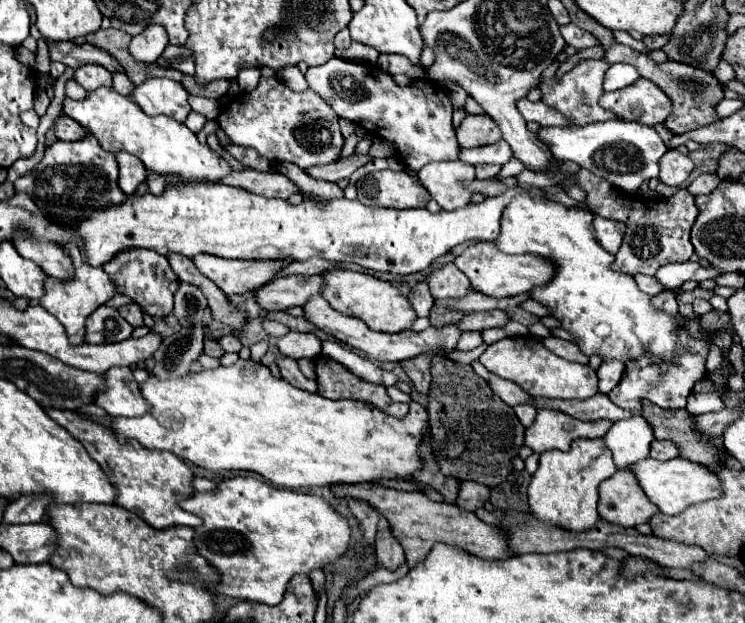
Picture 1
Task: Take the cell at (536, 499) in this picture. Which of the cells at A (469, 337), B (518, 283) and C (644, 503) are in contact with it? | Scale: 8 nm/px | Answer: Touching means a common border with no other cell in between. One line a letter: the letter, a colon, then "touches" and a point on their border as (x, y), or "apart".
A: apart
B: apart
C: touches (598, 492)

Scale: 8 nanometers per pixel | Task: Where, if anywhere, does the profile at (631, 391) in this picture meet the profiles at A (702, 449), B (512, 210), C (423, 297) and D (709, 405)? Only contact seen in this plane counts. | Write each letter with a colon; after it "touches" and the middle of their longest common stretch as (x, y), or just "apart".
A: touches (658, 406)
B: touches (662, 357)
C: apart
D: touches (687, 400)

